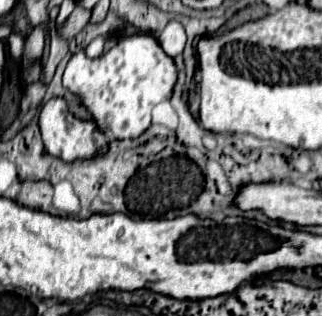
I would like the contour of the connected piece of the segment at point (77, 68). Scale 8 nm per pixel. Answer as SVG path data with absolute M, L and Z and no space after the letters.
M146 32L118 38L116 46L92 60L84 52L76 52L64 70L64 88L82 102L96 128L100 132L110 130L116 140L142 136L150 128L152 108L172 98L176 80L178 70L174 60Z

